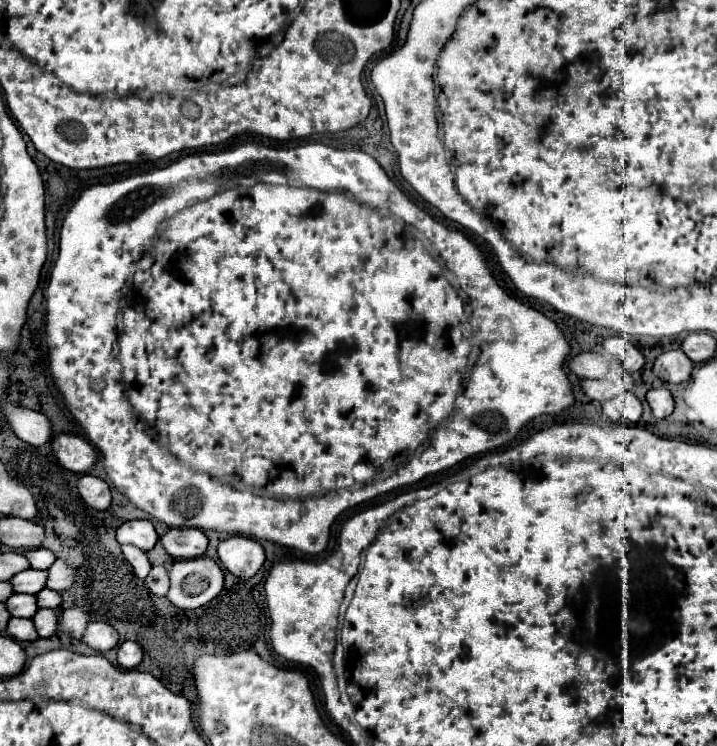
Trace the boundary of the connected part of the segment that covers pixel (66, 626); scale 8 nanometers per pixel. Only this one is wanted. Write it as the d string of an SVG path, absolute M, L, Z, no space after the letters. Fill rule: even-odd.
M64 609L58 629L72 635L74 639L80 639L82 633L86 631L88 623L90 623L90 619L86 617L86 613L82 613L82 609Z

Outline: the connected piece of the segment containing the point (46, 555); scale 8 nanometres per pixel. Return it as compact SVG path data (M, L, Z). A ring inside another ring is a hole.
M44 547L30 549L30 551L26 551L24 555L28 557L28 561L30 561L30 565L32 565L34 569L48 569L48 567L56 561L54 553L50 553L50 549L44 549Z

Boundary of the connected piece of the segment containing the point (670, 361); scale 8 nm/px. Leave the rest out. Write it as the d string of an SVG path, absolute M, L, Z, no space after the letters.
M664 351L652 363L652 373L666 383L682 383L690 379L692 361L680 351Z

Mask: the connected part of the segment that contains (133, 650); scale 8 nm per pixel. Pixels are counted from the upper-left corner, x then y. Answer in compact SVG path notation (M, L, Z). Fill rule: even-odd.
M124 641L118 649L118 665L124 669L136 669L142 663L142 647L136 641Z

